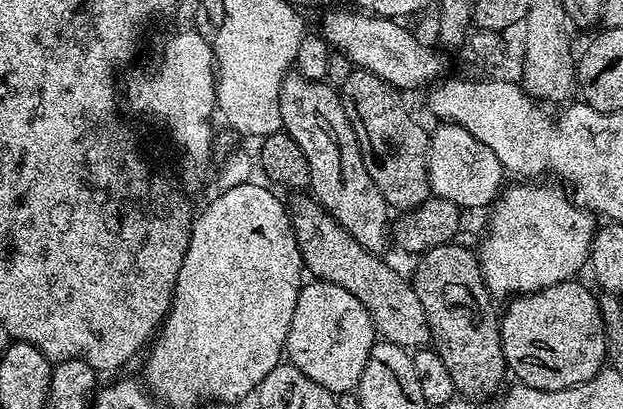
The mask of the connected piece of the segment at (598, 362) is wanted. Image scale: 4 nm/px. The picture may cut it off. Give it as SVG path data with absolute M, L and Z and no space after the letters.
M579 279L562 281L536 293L508 300L506 305L507 310L504 308L501 313L499 330L507 367L516 382L541 391L561 391L593 379L604 368L607 361L607 336L599 310L599 297L591 294Z

